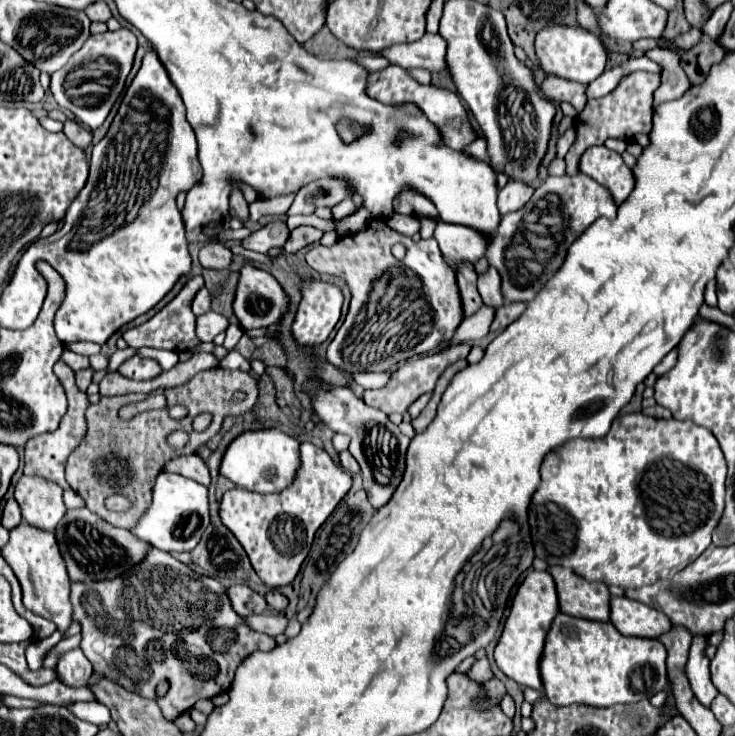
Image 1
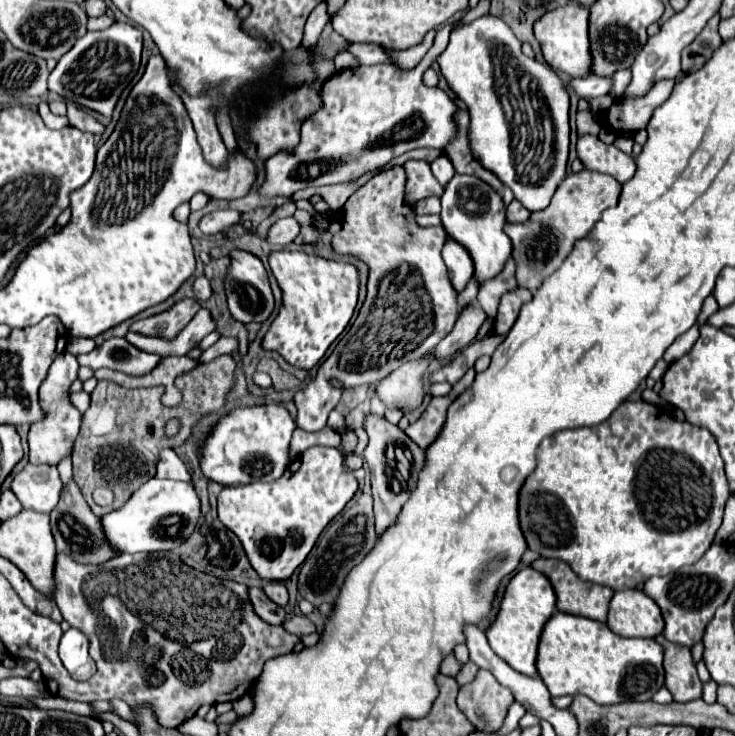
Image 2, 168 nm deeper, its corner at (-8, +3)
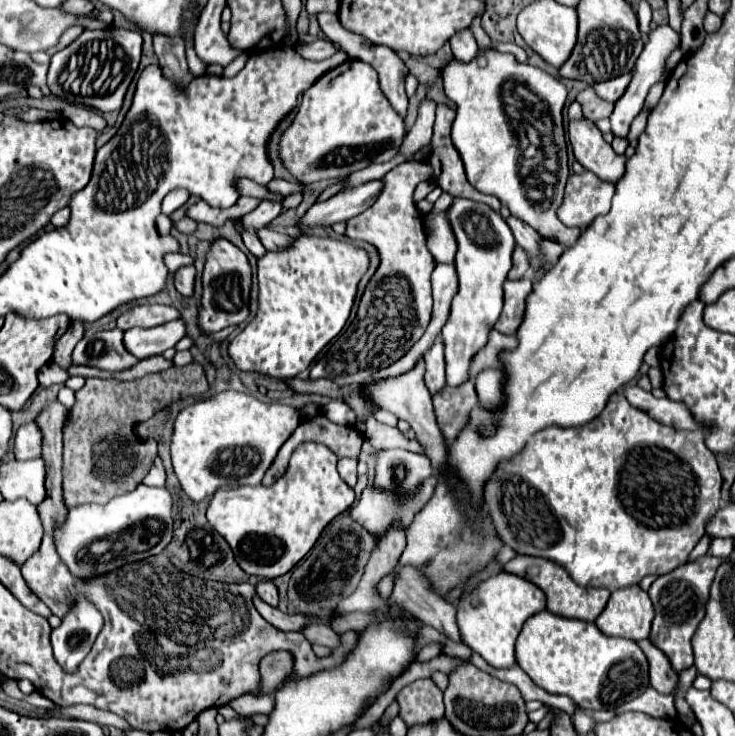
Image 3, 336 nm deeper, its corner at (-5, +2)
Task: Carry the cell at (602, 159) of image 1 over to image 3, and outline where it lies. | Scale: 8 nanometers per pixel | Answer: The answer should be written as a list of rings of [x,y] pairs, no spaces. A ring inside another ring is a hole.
[[[569,121],[569,143],[575,159],[599,179],[617,183],[625,175],[625,155],[617,155],[593,121]]]

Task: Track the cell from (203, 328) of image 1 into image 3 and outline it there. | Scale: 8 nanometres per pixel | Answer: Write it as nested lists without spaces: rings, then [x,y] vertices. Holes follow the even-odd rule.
[[[177,319],[151,329],[129,329],[125,331],[123,343],[137,359],[145,359],[153,355],[163,355],[163,351],[173,349],[183,337],[185,321]]]

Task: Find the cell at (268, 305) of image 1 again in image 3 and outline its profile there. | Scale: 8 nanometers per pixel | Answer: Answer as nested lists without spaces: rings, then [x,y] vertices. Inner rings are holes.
[[[227,239],[213,241],[203,271],[203,305],[199,323],[205,333],[217,333],[229,325],[239,325],[249,317],[249,293],[251,293],[251,265],[247,255]]]

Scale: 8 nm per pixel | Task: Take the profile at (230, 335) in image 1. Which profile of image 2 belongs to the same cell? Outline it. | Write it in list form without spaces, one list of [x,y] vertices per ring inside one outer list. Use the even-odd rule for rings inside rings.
[[[220,338],[214,346],[210,346],[208,350],[204,350],[200,354],[198,362],[210,362],[210,360],[214,360],[220,354],[232,354],[232,352],[236,352],[236,348],[238,348],[238,340],[236,338]]]

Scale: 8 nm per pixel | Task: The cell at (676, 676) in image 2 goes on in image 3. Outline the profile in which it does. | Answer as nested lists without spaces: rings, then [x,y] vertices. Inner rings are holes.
[[[649,639],[639,641],[643,653],[649,659],[649,675],[651,675],[651,687],[655,687],[663,695],[671,695],[677,689],[679,673],[669,665],[669,659],[661,649],[657,649]]]

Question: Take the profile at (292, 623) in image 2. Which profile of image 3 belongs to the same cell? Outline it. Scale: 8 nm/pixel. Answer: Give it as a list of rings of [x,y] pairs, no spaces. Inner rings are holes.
[[[309,623],[305,625],[305,629],[301,629],[301,633],[309,639],[309,643],[325,645],[329,649],[337,647],[339,643],[339,635],[329,625],[323,625],[323,623]]]

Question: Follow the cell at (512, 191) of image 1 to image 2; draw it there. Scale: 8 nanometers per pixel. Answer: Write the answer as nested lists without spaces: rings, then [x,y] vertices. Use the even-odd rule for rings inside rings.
[[[514,200],[508,208],[506,208],[506,216],[508,216],[508,222],[510,224],[520,224],[520,222],[526,222],[530,218],[530,212],[518,202]]]

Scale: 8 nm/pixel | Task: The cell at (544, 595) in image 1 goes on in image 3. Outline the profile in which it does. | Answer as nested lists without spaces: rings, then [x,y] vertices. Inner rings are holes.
[[[503,571],[483,581],[473,593],[459,601],[457,623],[461,627],[463,641],[469,649],[477,651],[491,667],[509,669],[515,665],[515,641],[525,621],[531,615],[545,611],[545,605],[545,593],[537,585],[525,581],[523,577],[517,577],[515,573]]]

